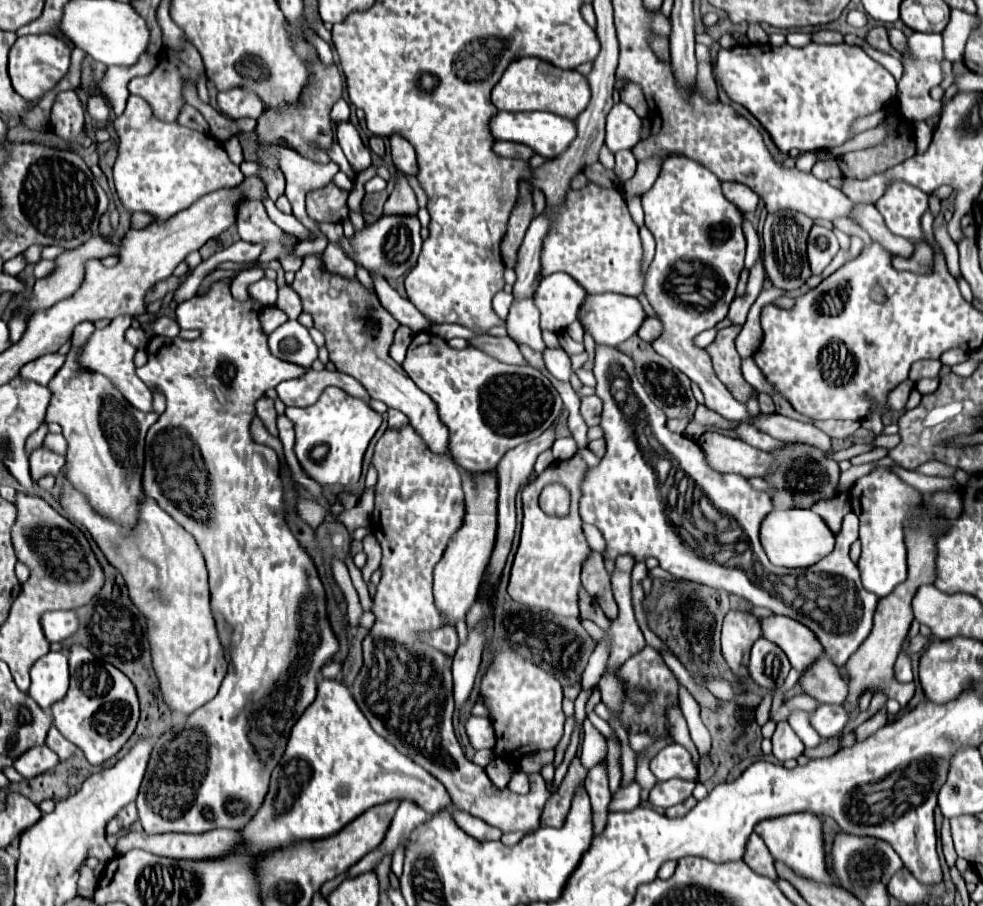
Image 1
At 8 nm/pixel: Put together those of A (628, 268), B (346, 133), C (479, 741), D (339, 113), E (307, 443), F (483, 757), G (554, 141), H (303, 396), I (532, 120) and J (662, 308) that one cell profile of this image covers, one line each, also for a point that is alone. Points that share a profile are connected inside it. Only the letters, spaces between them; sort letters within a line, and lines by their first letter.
A
B
C
D
E
F
G I
H
J

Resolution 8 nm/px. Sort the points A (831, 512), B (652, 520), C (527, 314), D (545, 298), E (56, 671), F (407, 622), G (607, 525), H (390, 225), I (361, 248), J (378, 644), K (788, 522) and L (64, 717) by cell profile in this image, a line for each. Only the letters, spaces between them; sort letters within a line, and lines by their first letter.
A
B G
C
D
E
F J
H I
K
L

